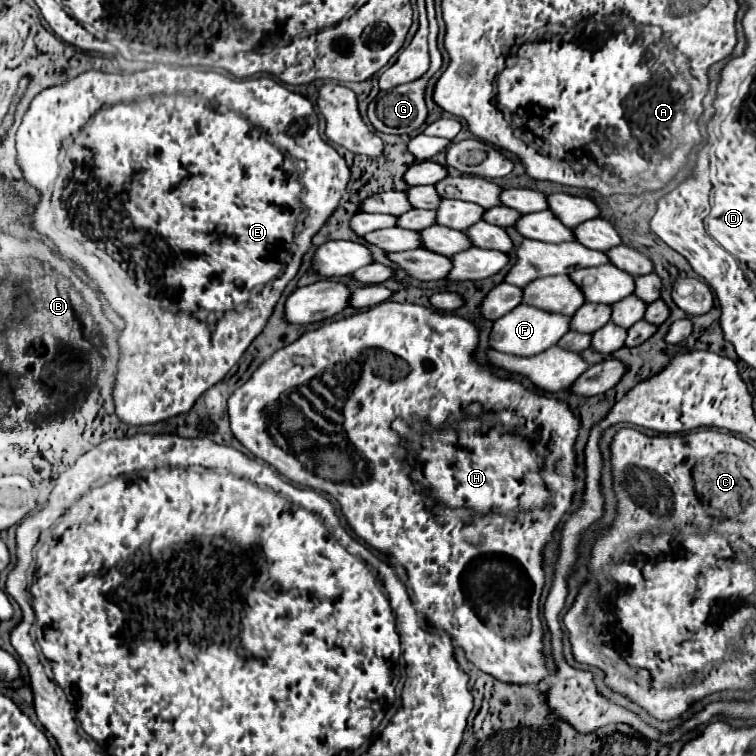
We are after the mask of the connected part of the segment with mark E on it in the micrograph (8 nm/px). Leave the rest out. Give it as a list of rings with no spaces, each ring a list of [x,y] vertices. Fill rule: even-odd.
[[[157,64],[153,68],[139,70],[133,74],[107,74],[107,72],[99,72],[99,70],[89,70],[89,72],[83,72],[63,84],[41,90],[33,98],[29,110],[25,112],[25,116],[21,120],[21,126],[15,134],[15,146],[17,146],[17,164],[21,168],[25,184],[37,188],[37,192],[39,192],[39,202],[35,206],[31,206],[31,210],[23,216],[21,222],[27,224],[31,230],[35,230],[39,236],[47,238],[51,242],[51,248],[55,254],[59,254],[61,258],[69,260],[69,264],[79,268],[85,274],[85,278],[89,280],[89,284],[103,296],[107,306],[111,310],[115,310],[125,320],[125,328],[123,328],[121,336],[117,338],[119,358],[117,358],[117,372],[113,376],[115,378],[113,380],[113,402],[115,402],[117,418],[129,426],[157,424],[157,422],[169,420],[173,416],[185,414],[193,408],[193,404],[197,402],[197,398],[205,390],[209,390],[219,380],[223,380],[221,376],[225,376],[231,370],[231,366],[235,366],[239,362],[243,352],[249,348],[249,344],[251,344],[249,340],[253,340],[267,324],[285,286],[289,284],[289,280],[295,278],[295,274],[298,273],[301,266],[299,263],[312,247],[313,236],[333,216],[333,212],[337,210],[341,196],[351,180],[351,168],[347,166],[345,158],[341,158],[337,154],[337,150],[331,148],[319,136],[317,110],[315,110],[315,104],[307,96],[287,90],[283,84],[279,84],[277,80],[271,82],[271,78],[267,78],[267,76],[237,82],[235,78],[223,76],[219,72],[201,72],[195,68],[175,68],[175,66],[165,66],[165,64]],[[147,92],[177,92],[177,94],[147,96]],[[111,100],[135,100],[135,102],[129,102],[129,104],[121,102],[121,104],[113,104],[113,106],[103,106],[103,104],[111,104]],[[197,310],[217,312],[217,314],[235,312],[235,316],[221,316],[219,324],[215,324],[215,332],[211,332],[211,336],[207,336],[207,332],[203,332],[203,324],[199,324],[199,320],[191,320],[191,316],[175,316],[175,312],[195,314]]]

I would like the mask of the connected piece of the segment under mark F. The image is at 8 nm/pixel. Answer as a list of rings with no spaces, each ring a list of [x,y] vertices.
[[[519,304],[503,318],[495,320],[491,332],[491,346],[499,352],[507,352],[515,356],[535,356],[537,352],[545,352],[547,348],[555,346],[569,330],[571,330],[571,316],[547,312],[529,304]]]

